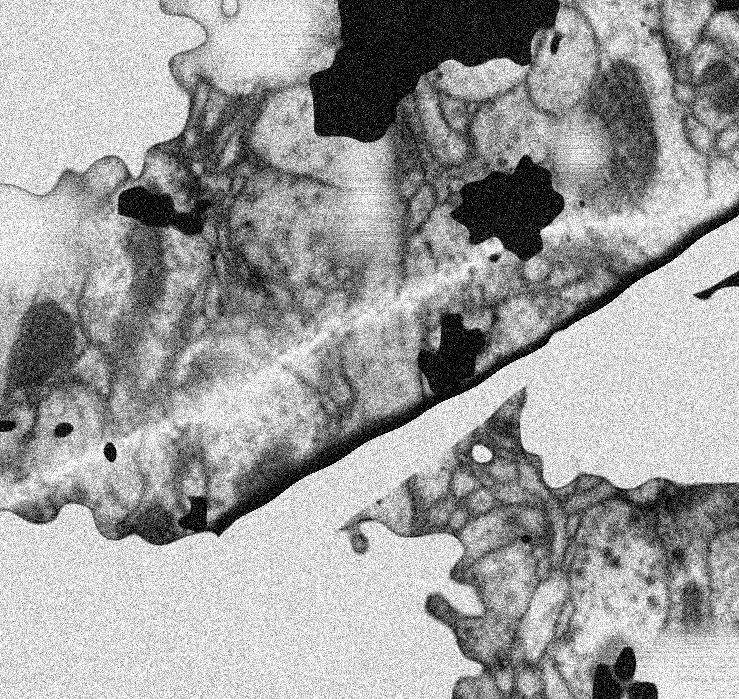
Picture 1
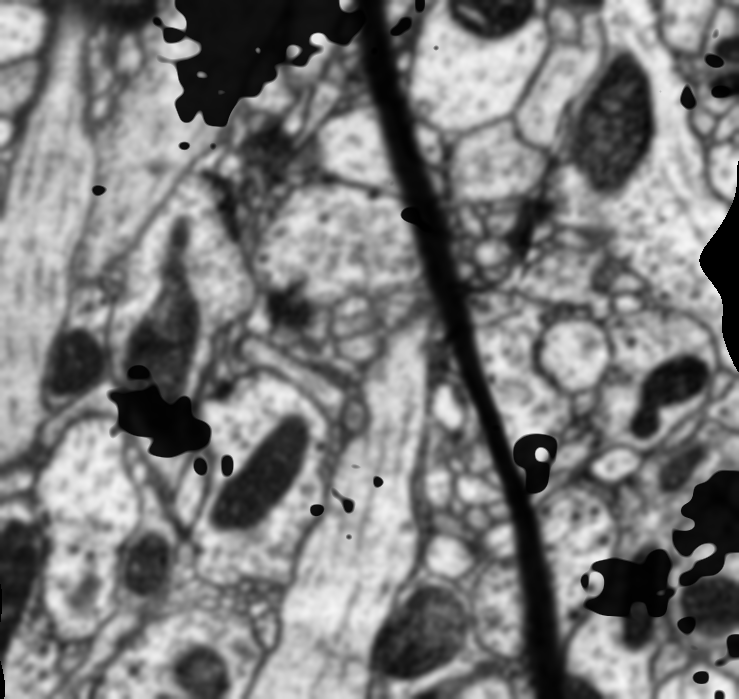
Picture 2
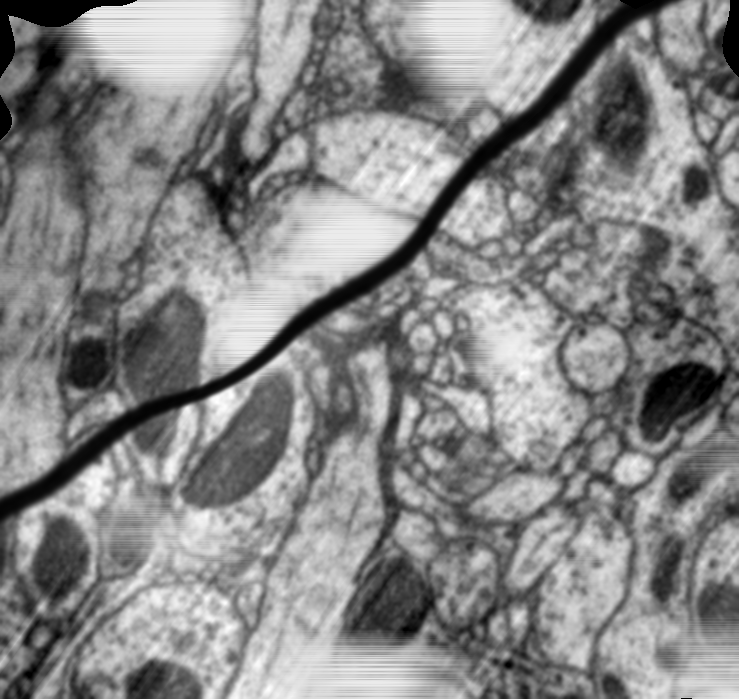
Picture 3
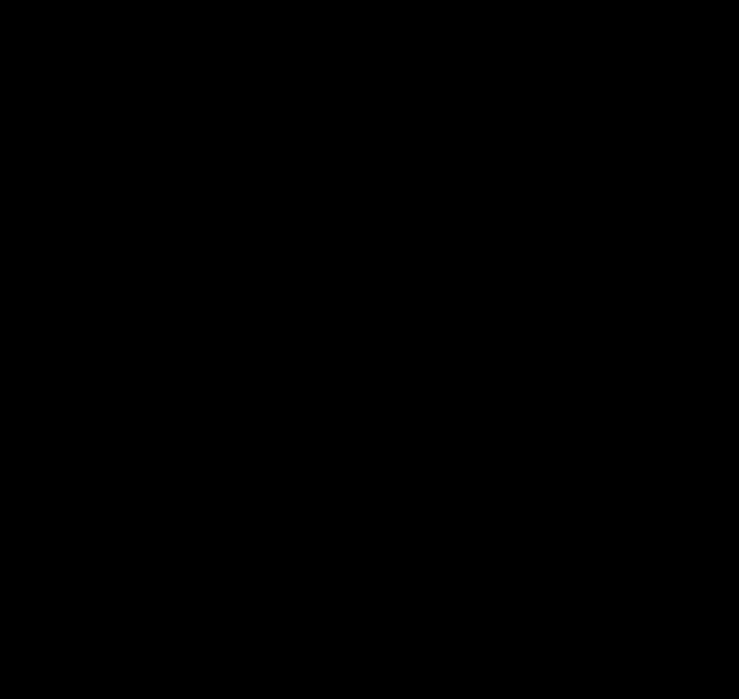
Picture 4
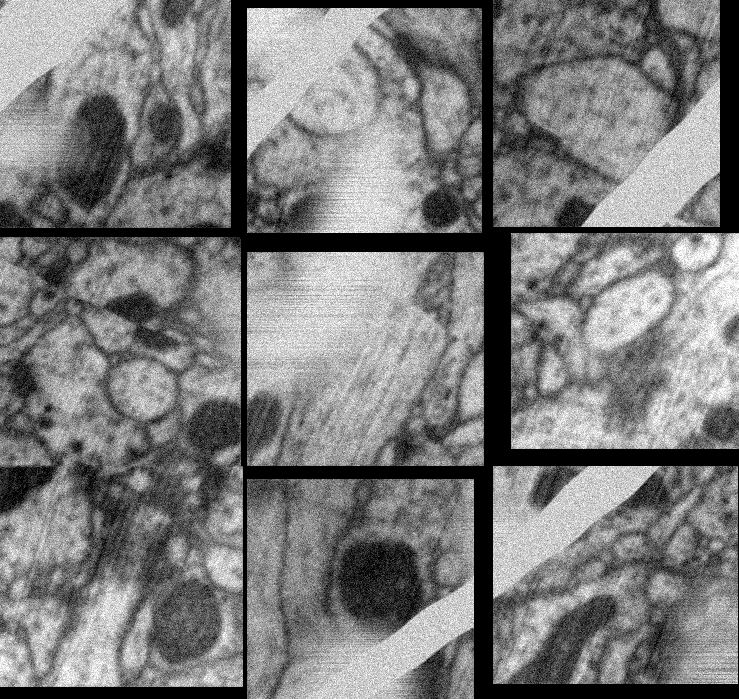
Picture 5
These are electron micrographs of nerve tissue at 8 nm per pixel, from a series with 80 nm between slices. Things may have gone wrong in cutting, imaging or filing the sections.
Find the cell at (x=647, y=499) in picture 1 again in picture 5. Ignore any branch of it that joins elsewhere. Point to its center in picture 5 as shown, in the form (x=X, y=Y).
(x=695, y=250)

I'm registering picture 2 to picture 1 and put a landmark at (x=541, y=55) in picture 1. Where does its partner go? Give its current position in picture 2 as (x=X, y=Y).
(x=530, y=88)

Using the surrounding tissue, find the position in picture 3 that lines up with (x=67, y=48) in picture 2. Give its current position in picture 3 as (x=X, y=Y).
(x=53, y=38)

